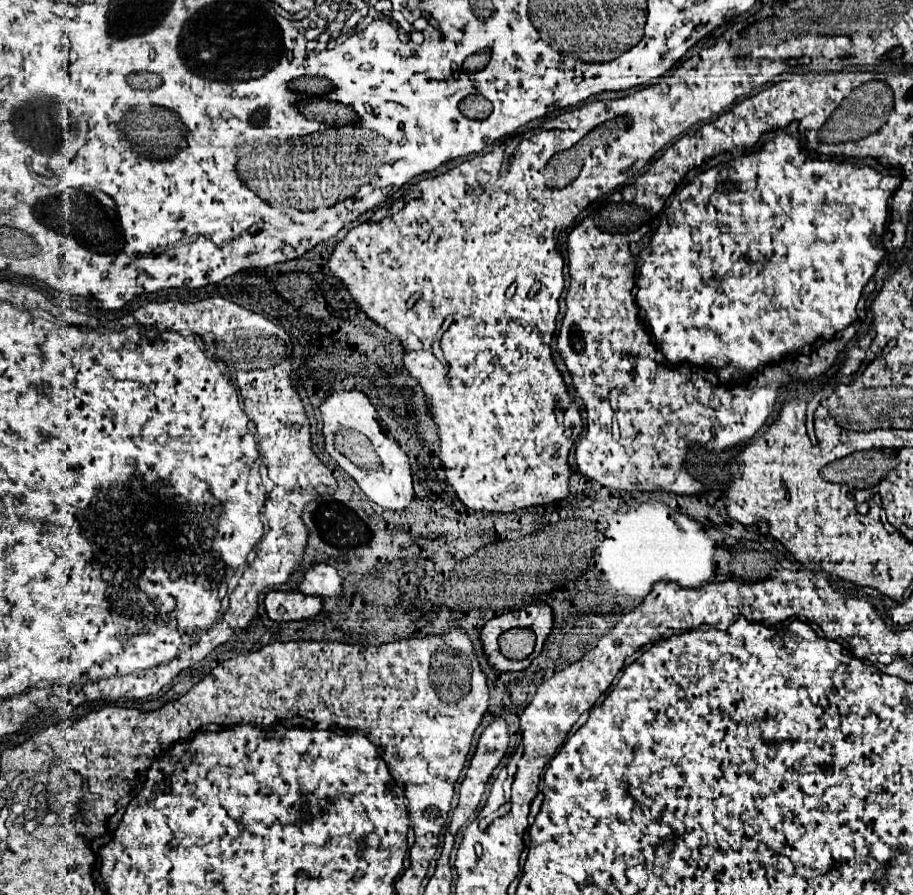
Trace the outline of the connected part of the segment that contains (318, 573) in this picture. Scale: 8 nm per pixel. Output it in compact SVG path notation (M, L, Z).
M317 563L305 573L299 585L299 591L305 595L315 595L315 597L339 597L341 585L343 585L343 579L339 577L335 567Z

